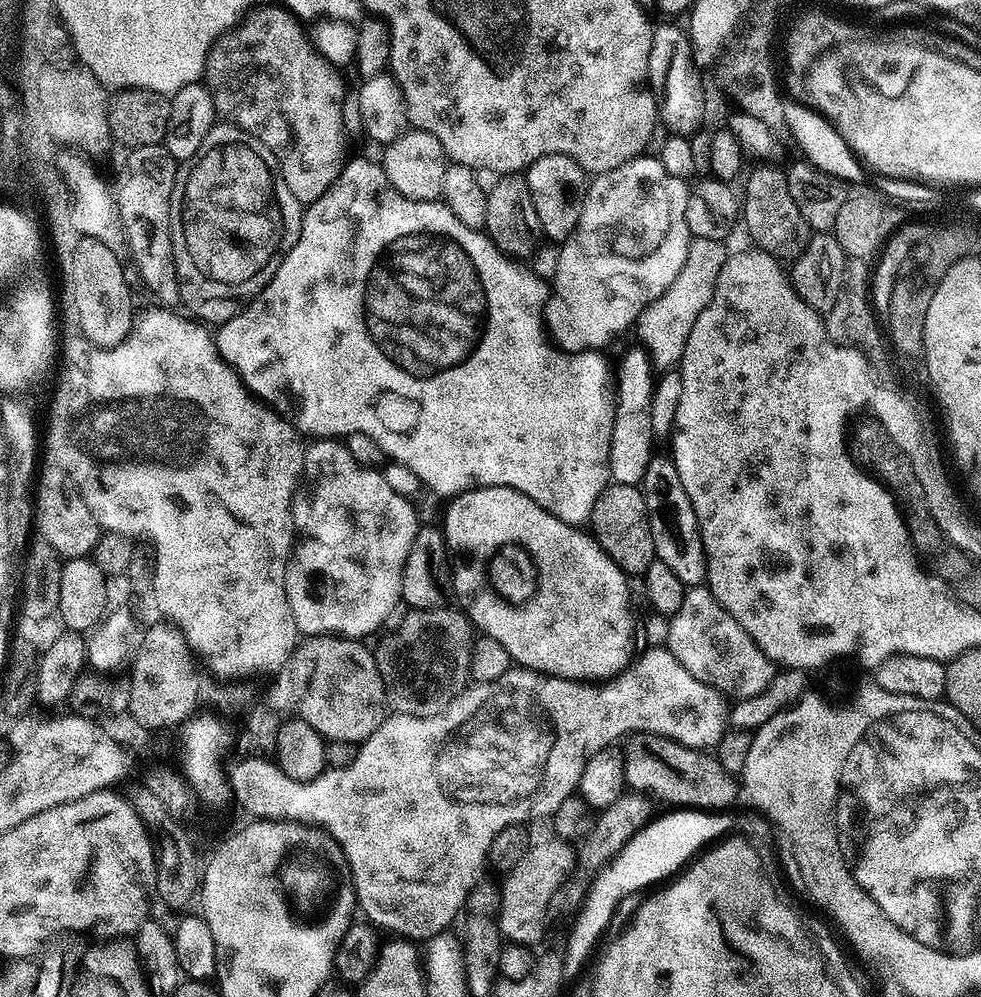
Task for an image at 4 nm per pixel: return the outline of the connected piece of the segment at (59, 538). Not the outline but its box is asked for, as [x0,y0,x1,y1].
[36,462,101,560]

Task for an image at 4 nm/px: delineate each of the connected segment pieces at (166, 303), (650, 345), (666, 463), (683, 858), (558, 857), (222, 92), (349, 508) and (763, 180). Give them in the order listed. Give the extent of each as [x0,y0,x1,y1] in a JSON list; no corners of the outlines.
[[114,144,181,310],[634,238,730,372],[642,455,708,586],[561,809,732,980],[500,838,578,946],[202,6,346,206],[284,438,418,638],[742,166,810,262]]

